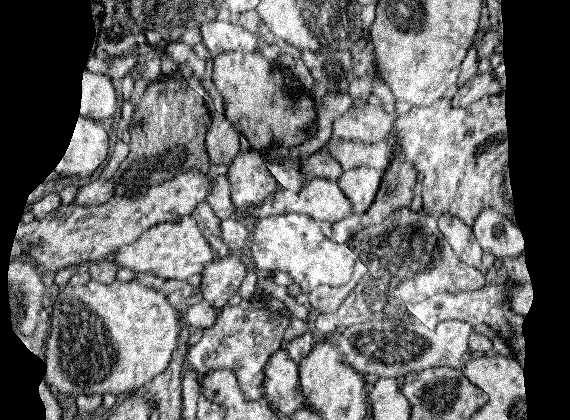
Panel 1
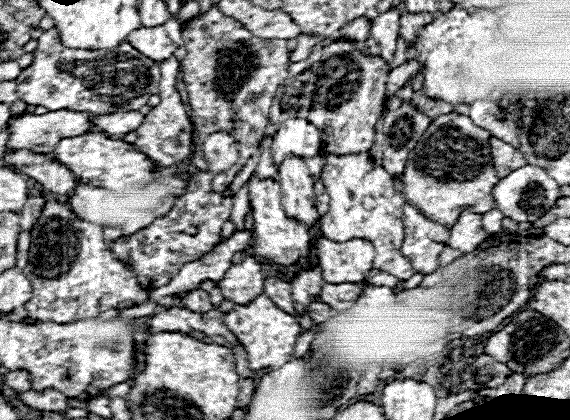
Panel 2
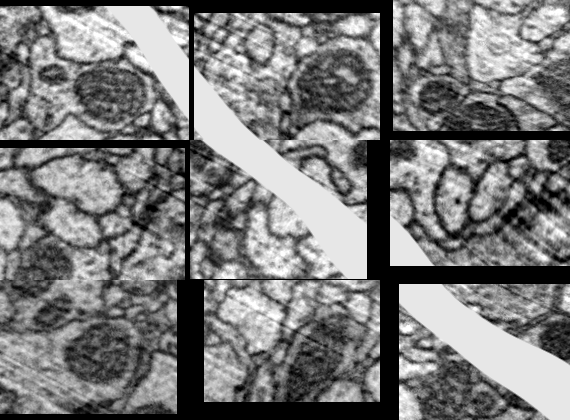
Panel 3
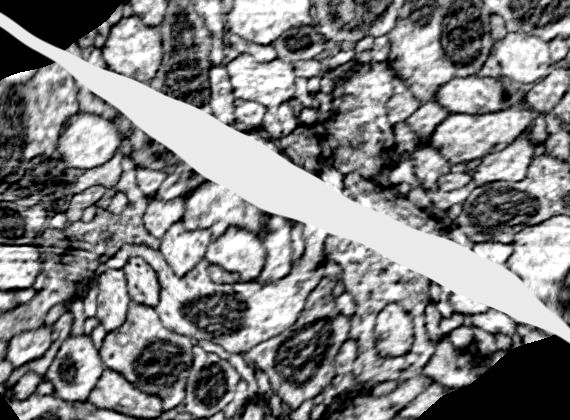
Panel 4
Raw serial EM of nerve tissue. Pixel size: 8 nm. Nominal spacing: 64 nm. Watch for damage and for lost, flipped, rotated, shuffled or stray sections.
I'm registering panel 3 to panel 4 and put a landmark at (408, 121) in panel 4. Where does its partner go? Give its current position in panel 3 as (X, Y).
(125, 227)

